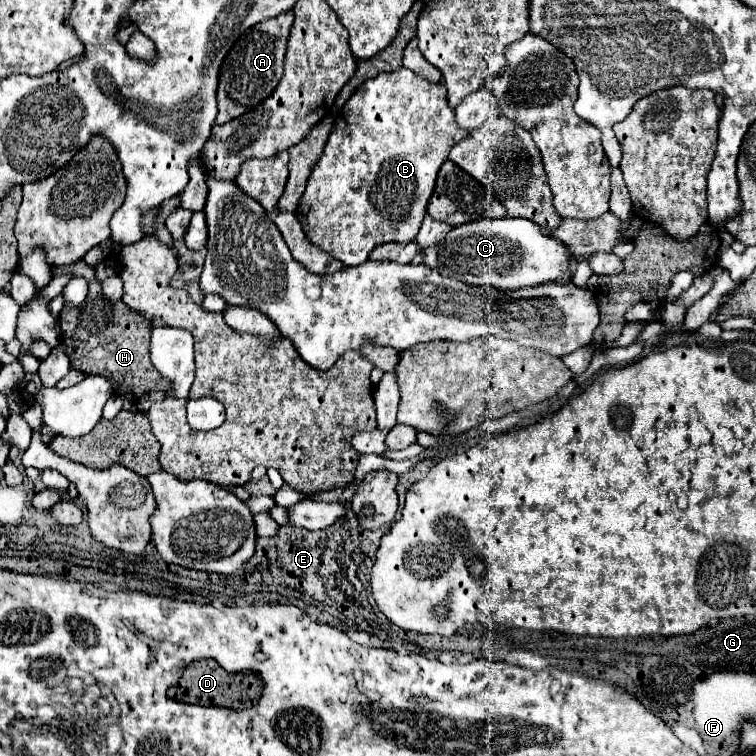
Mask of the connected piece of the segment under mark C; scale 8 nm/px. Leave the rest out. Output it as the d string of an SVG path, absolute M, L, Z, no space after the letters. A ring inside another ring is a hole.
M499 217L499 219L479 219L459 227L453 227L447 239L431 249L423 251L423 263L433 267L445 277L463 281L467 285L487 285L499 291L517 291L523 287L539 287L545 283L557 283L565 277L563 283L571 281L571 257L563 243L557 243L547 231L539 229L533 221L521 217Z

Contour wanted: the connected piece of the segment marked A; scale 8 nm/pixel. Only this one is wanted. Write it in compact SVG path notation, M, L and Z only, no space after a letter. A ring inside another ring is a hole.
M289 11L279 17L253 25L249 31L245 31L235 41L229 55L221 63L221 75L219 75L219 87L217 87L217 105L219 105L217 123L219 125L251 111L275 91L283 75L283 63L285 63L291 23L293 23L293 13Z

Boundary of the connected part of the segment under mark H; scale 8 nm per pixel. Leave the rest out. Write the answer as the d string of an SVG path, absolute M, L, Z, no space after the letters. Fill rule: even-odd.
M83 259L75 263L75 273L83 275L71 275L71 277L85 277L89 283L89 295L83 305L65 305L63 311L59 313L59 327L61 327L61 343L65 347L67 357L71 359L71 367L85 373L85 375L101 375L117 387L117 395L129 399L129 401L139 401L147 391L165 391L167 381L161 379L157 369L149 363L149 335L151 335L151 323L143 319L137 311L129 309L123 301L109 301L101 293L101 283L95 277L95 267L87 265Z

